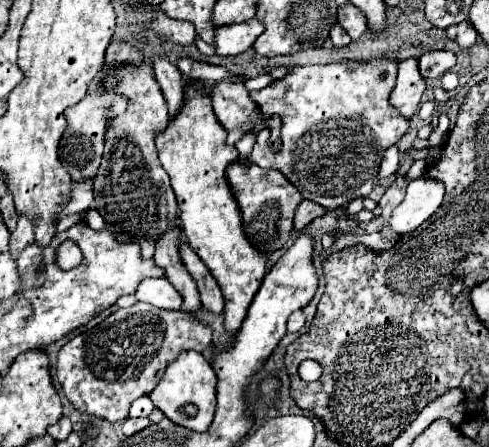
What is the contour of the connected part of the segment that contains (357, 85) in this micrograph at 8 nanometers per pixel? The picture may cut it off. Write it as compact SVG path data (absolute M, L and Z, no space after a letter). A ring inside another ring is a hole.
M394 58L288 68L284 78L250 92L266 118L282 118L282 148L276 154L270 150L270 132L264 128L258 132L248 160L260 168L280 170L304 198L328 210L368 196L376 184L382 152L408 130L408 120L400 118L398 110L388 102L388 94L396 86L396 70L398 60ZM382 72L386 72L384 78L380 78Z

